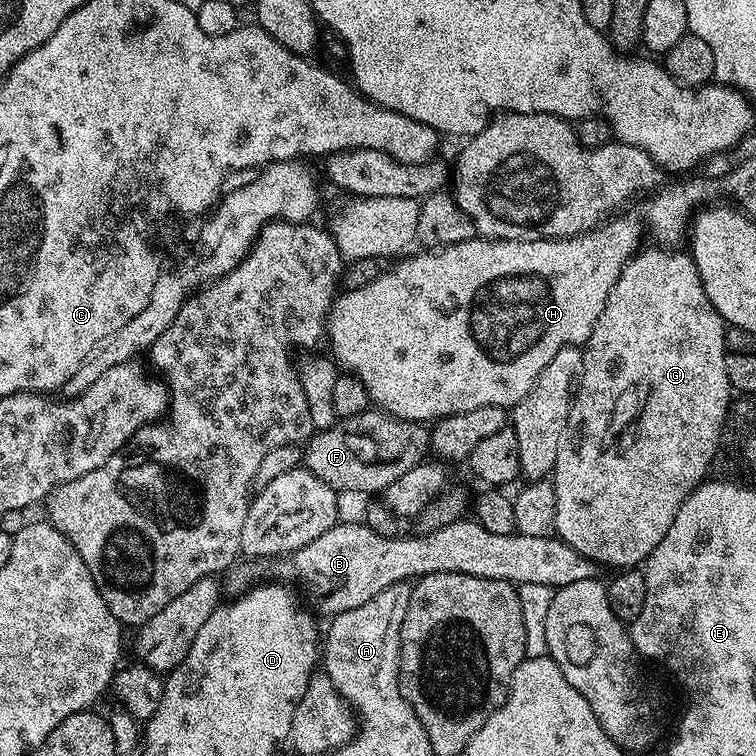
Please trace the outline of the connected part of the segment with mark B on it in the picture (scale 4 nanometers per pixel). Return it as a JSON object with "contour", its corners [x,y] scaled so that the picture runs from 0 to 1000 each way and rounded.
{"contour":[[[624,685],[602,688],[571,704],[557,702],[556,709],[534,708],[507,709],[489,701],[479,690],[471,690],[471,693],[447,690],[437,701],[431,701],[431,706],[421,706],[421,712],[415,712],[415,717],[366,739],[364,742],[365,757],[372,762],[366,763],[376,770],[398,767],[407,776],[414,796],[430,810],[430,816],[438,817],[446,815],[448,810],[468,807],[468,802],[479,802],[479,796],[489,796],[489,791],[495,791],[495,786],[505,786],[505,780],[511,780],[511,775],[533,772],[546,765],[569,759],[590,759],[591,757],[622,759],[632,765],[671,767],[672,771],[684,775],[689,772],[728,775],[731,780],[743,775],[754,775],[754,770],[786,767],[791,762],[788,758],[791,749],[784,741],[765,733],[765,728],[759,728],[759,722],[754,722],[734,708],[701,712],[687,706],[648,706],[648,701],[643,701]]]}

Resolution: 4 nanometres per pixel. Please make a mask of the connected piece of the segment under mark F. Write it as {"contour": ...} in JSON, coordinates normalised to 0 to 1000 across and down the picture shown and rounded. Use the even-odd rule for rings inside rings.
{"contour":[[[488,542],[474,548],[472,550],[454,552],[448,558],[439,562],[438,566],[430,566],[419,570],[401,589],[399,614],[409,624],[413,624],[431,643],[443,646],[446,652],[455,651],[497,651],[507,652],[521,632],[532,632],[537,622],[557,612],[562,607],[561,602],[569,598],[569,571],[565,565],[554,556],[528,556],[525,550],[519,550],[513,545],[501,542]]]}

